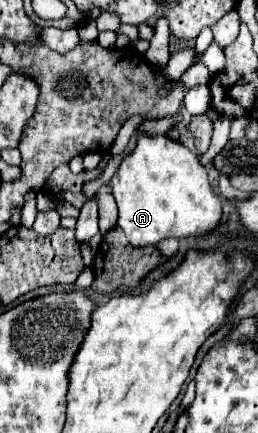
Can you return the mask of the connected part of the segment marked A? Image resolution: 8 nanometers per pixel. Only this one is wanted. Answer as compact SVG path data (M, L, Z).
M140 136L136 150L122 160L118 172L112 178L112 194L118 204L118 226L124 230L128 242L134 248L156 246L164 238L186 238L196 236L202 238L212 234L220 226L222 218L222 202L214 194L206 168L198 162L196 154L188 150L180 142L172 142L164 136Z

